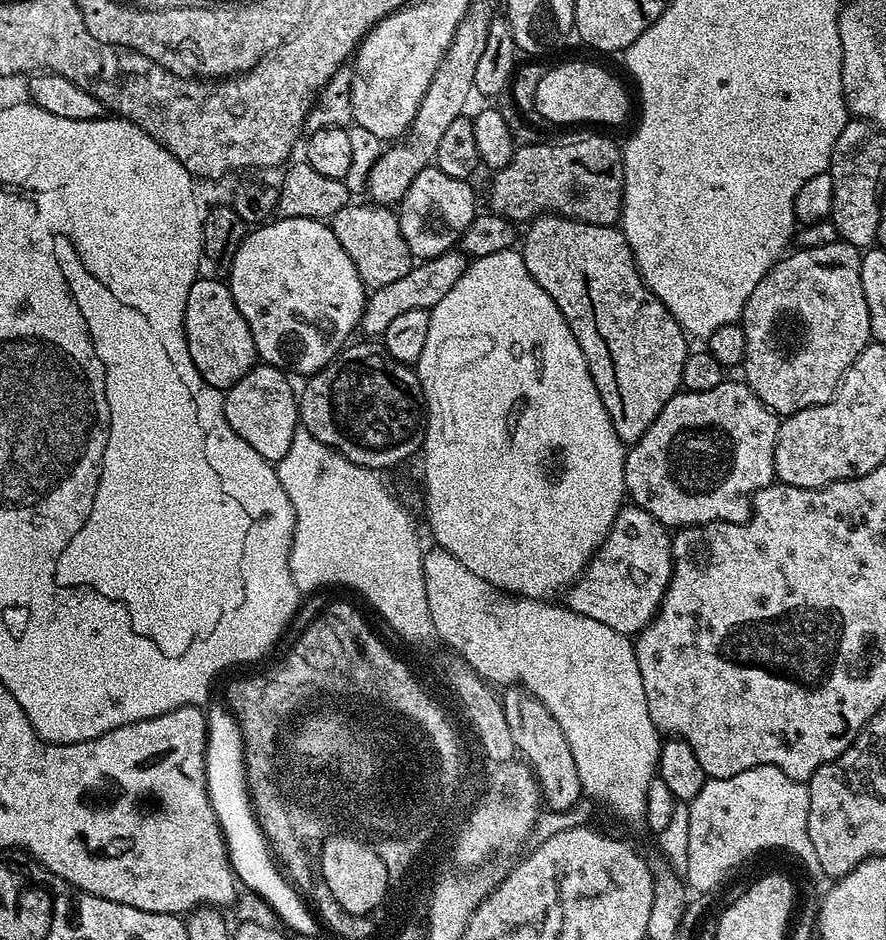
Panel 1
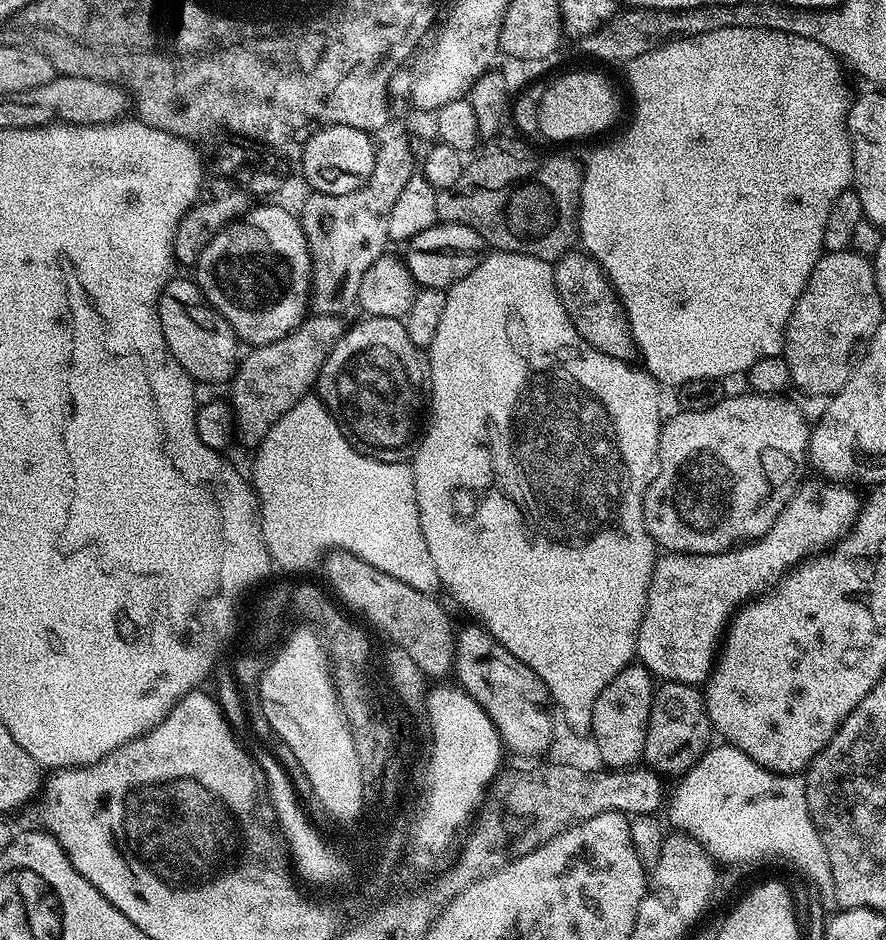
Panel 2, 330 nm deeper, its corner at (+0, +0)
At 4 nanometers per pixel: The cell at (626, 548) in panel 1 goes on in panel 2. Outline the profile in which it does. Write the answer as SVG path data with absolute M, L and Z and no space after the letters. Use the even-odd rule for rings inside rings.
M808 478L801 483L765 536L741 543L726 552L715 552L705 556L693 554L693 552L678 552L664 554L657 559L656 568L652 572L652 584L648 588L648 599L656 602L659 596L668 596L668 624L659 624L658 621L649 619L642 628L642 644L643 647L645 644L646 647L652 648L659 642L661 636L660 644L668 648L668 652L648 652L642 656L642 662L648 669L655 669L655 664L668 664L668 672L672 675L669 677L680 678L683 677L680 675L684 672L685 664L688 667L687 683L703 685L714 669L714 657L718 652L716 643L721 643L738 609L773 591L796 565L804 563L817 554L828 552L851 532L860 517L862 500L848 489L851 487L847 483L829 478L816 479L820 480Z

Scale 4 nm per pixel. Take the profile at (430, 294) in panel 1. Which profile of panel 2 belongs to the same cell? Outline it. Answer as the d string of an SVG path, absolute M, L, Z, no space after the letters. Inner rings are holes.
M309 315L303 322L297 324L296 329L286 333L282 338L278 338L269 344L261 344L253 347L248 357L239 361L238 367L230 381L232 387L232 400L230 407L234 421L234 436L244 448L255 450L260 447L260 443L266 438L266 434L272 428L282 414L286 414L304 396L313 391L315 382L320 376L322 366L326 358L332 353L332 347L340 341L340 337L346 331L346 324L343 324L340 316L317 316Z

